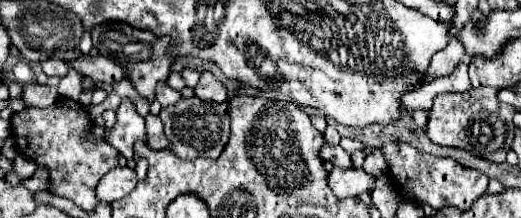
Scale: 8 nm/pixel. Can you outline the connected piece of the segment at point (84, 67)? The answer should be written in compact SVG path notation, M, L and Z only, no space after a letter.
M97 54L97 56L83 56L81 60L73 60L71 64L77 72L81 72L83 76L91 78L95 84L97 82L105 82L105 84L115 84L121 80L129 80L125 68L121 68L121 64Z

